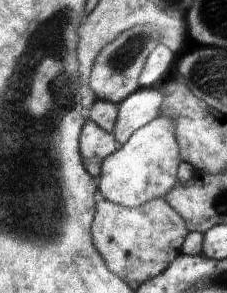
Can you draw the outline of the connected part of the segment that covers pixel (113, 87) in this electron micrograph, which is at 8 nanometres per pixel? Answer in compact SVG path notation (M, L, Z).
M139 24L127 28L117 36L112 36L108 43L97 54L92 65L89 86L97 99L120 104L132 92L140 88L139 76L144 63L159 42L159 30L152 24Z

